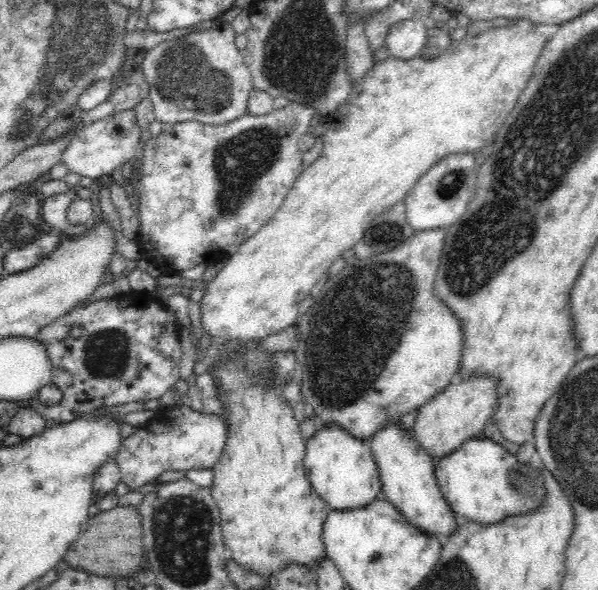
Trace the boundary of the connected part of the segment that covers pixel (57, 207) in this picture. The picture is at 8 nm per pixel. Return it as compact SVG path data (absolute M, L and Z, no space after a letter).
M72 188L64 193L42 197L41 212L49 230L78 237L92 225L92 221L80 225L72 225L66 217L66 210L76 193Z

